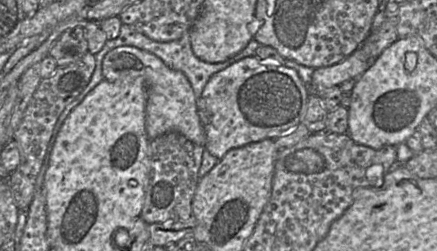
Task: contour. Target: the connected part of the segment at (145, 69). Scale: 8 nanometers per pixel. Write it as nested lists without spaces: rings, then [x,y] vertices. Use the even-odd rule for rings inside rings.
[[[120,46],[109,51],[102,62],[105,80],[114,82],[122,78],[142,77],[147,87],[146,131],[150,140],[176,131],[193,143],[204,146],[205,131],[198,110],[197,98],[188,78],[169,68],[159,57],[133,46]]]

